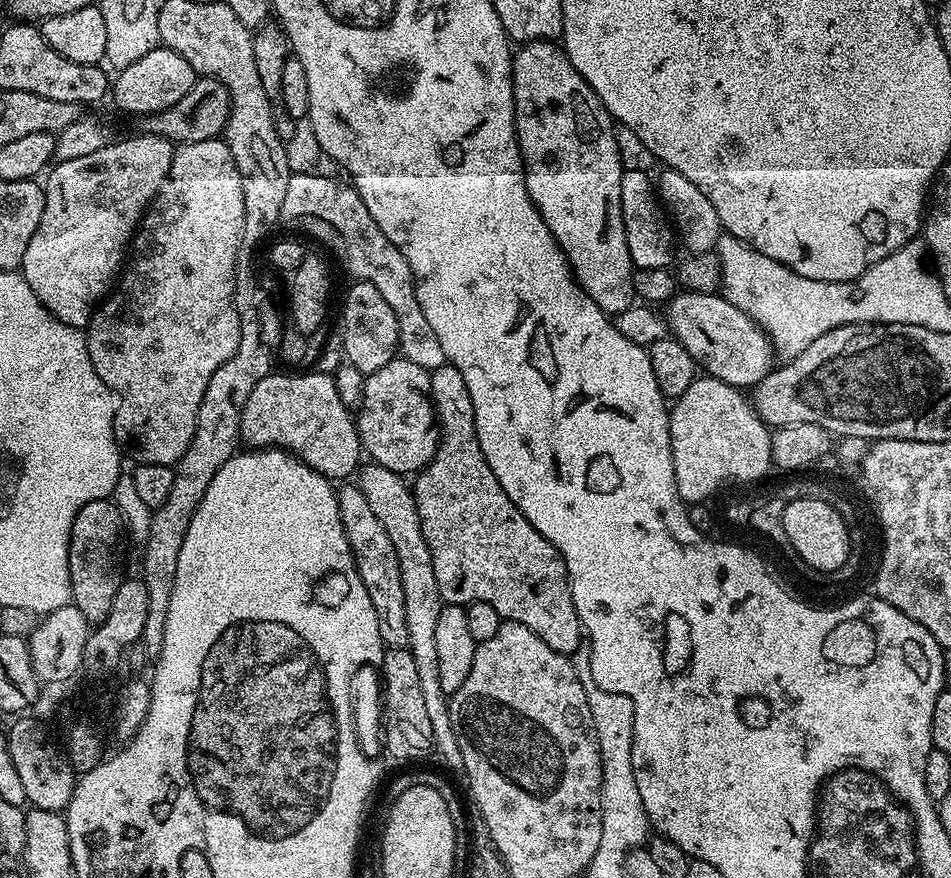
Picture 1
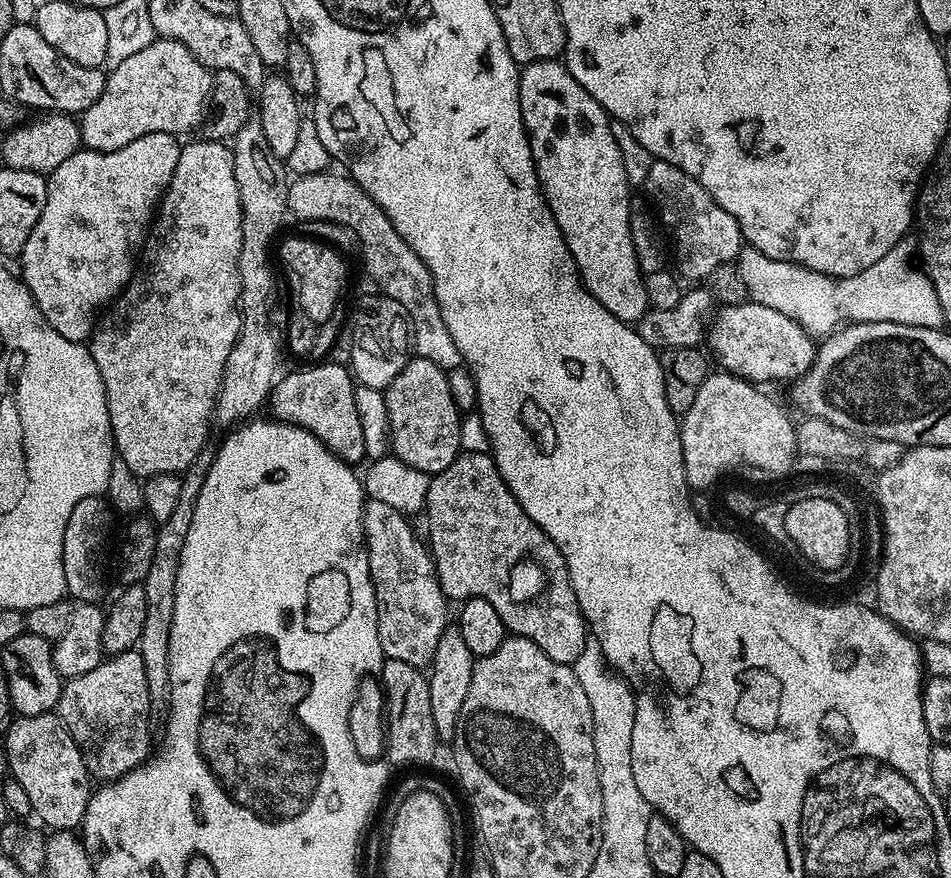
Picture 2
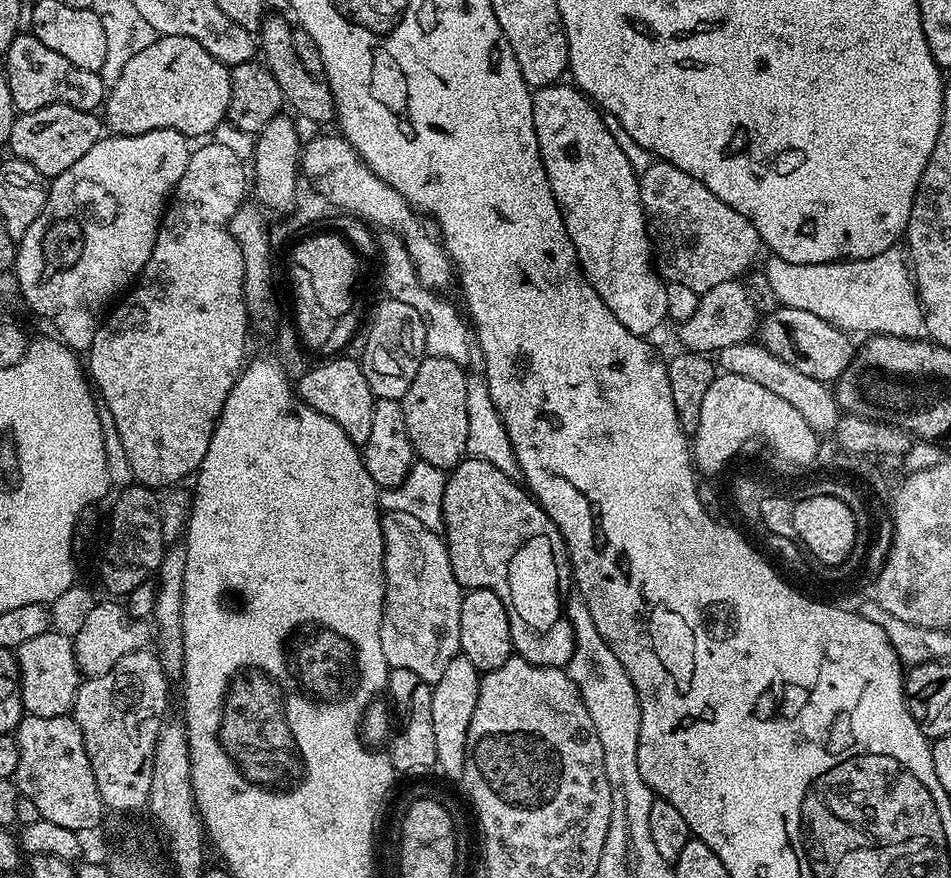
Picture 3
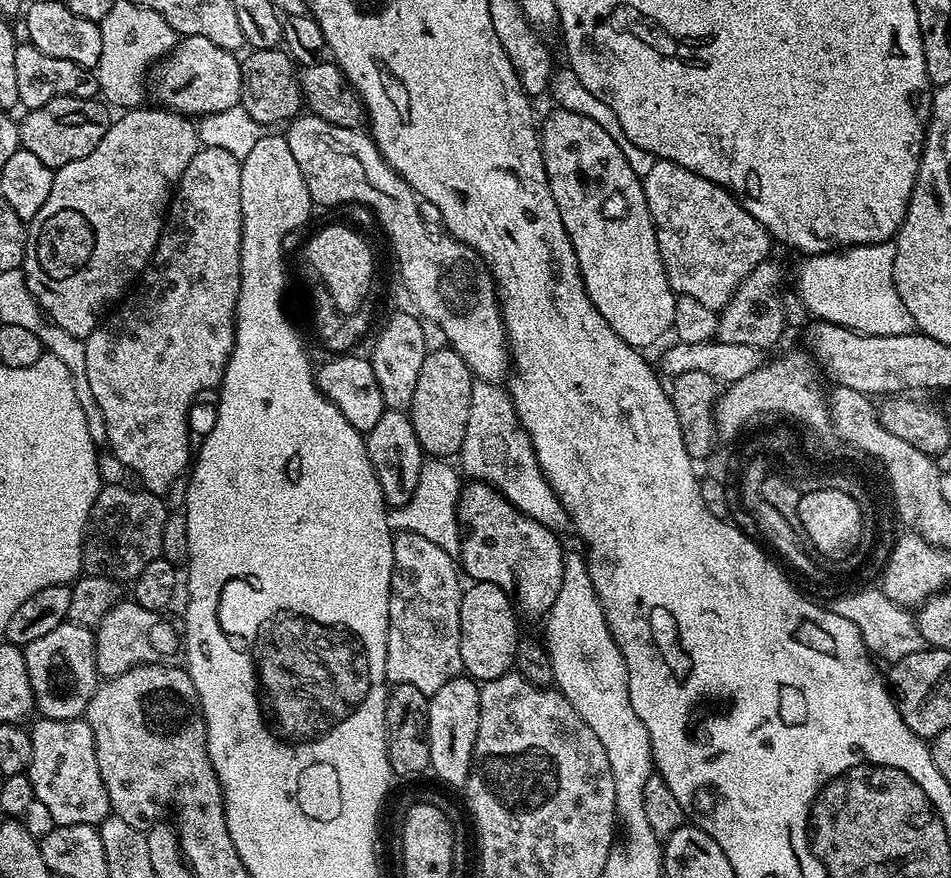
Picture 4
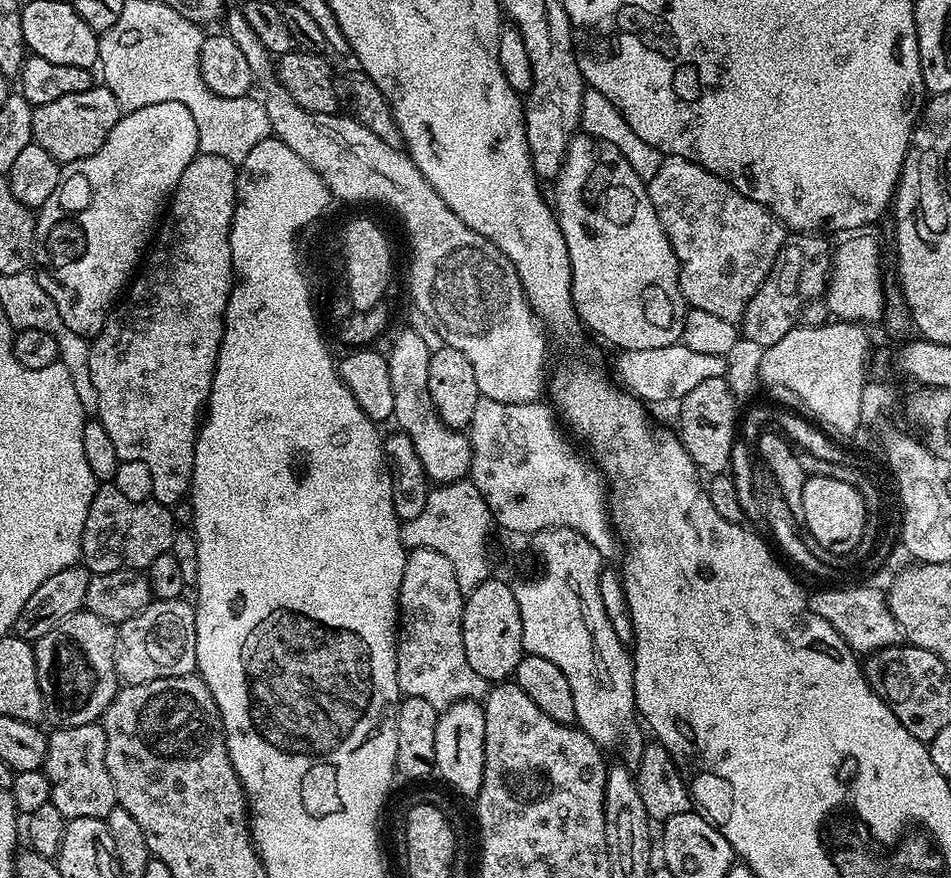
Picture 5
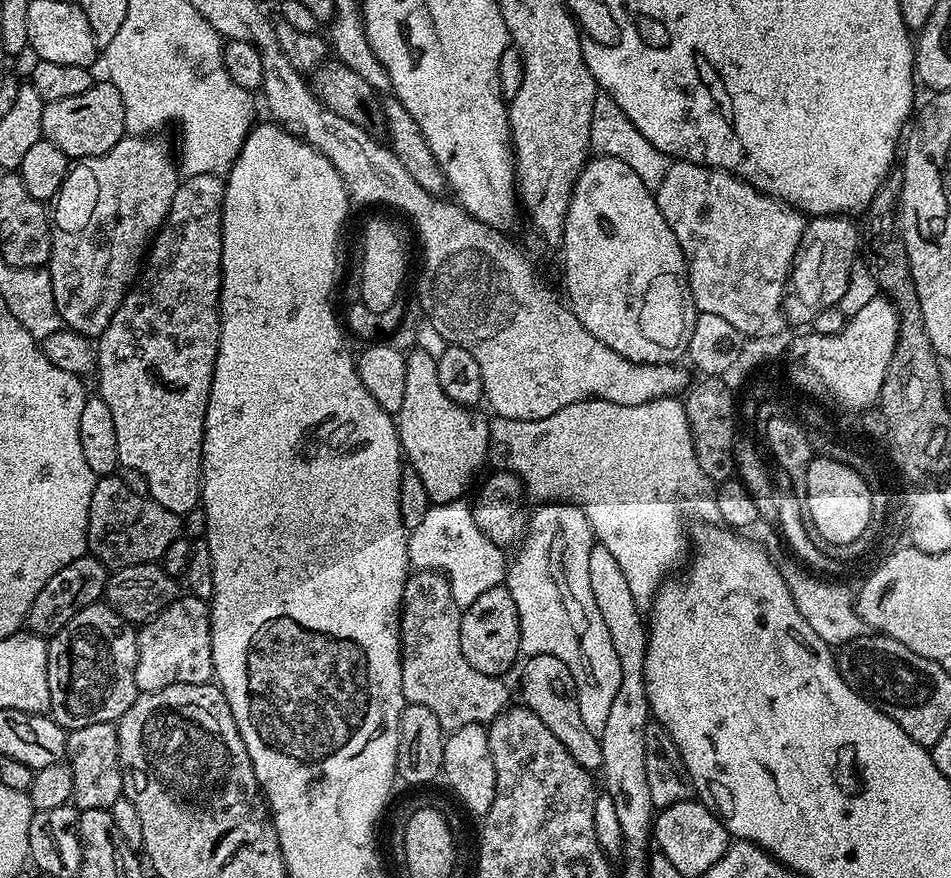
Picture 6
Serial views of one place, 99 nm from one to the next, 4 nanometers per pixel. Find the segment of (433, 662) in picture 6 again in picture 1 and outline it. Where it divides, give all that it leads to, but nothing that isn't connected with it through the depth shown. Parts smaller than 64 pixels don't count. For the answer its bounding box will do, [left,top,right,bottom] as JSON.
[336,483,407,648]

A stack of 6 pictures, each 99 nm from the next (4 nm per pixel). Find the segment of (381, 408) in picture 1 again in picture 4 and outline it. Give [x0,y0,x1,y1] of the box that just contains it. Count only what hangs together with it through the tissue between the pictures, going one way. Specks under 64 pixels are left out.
[410,346,473,458]

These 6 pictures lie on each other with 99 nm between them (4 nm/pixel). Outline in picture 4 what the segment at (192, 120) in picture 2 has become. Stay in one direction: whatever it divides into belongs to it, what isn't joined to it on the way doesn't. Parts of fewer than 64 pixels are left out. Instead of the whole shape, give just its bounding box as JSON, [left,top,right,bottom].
[151,37,242,118]

